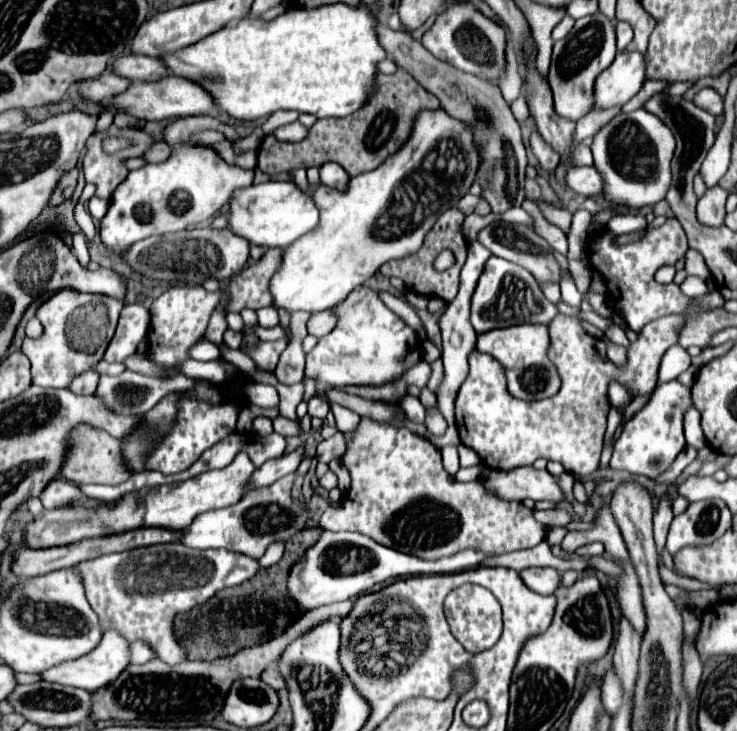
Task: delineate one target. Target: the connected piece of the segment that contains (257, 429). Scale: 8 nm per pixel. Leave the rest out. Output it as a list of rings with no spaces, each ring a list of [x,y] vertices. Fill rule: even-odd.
[[[255,417],[253,419],[253,429],[251,429],[255,435],[261,435],[261,437],[265,437],[267,433],[271,433],[273,431],[273,427],[271,427],[271,419],[267,419],[267,417]]]

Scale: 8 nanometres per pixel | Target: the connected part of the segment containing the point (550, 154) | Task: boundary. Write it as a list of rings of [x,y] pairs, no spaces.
[[[537,129],[531,131],[531,151],[535,153],[539,167],[545,169],[547,173],[553,173],[553,165],[559,163],[559,153],[555,153],[555,149],[551,149],[551,145],[547,145],[547,141],[543,141],[543,137],[539,137]]]

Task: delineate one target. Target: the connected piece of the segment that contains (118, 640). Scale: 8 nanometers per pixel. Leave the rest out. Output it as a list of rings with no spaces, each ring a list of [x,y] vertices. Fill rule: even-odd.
[[[107,629],[101,643],[85,657],[79,657],[75,661],[67,661],[61,663],[53,669],[43,671],[43,679],[53,681],[53,683],[61,683],[61,685],[71,685],[71,687],[81,687],[81,689],[89,689],[89,691],[97,691],[105,685],[109,685],[111,681],[115,681],[115,677],[119,677],[119,673],[123,673],[123,669],[131,663],[129,659],[129,641],[115,633],[115,629]]]

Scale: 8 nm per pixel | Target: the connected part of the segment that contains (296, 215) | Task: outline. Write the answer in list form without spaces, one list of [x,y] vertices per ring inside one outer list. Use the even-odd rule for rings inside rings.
[[[267,181],[235,191],[231,199],[229,219],[225,215],[219,215],[211,225],[217,229],[229,225],[233,233],[245,237],[251,245],[285,249],[287,245],[319,227],[319,207],[315,205],[313,195],[301,191],[293,181]]]

